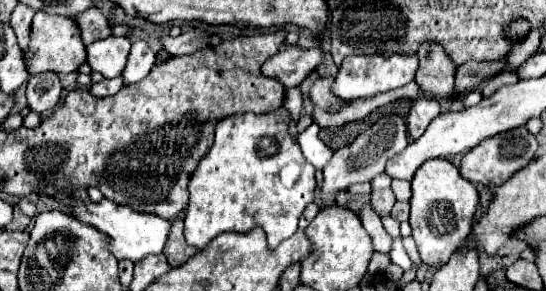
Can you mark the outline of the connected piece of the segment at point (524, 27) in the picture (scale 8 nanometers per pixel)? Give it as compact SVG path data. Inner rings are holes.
M518 18L518 20L508 24L506 40L510 40L512 46L516 46L516 44L520 44L528 36L528 32L530 32L530 22L526 22L526 18Z

